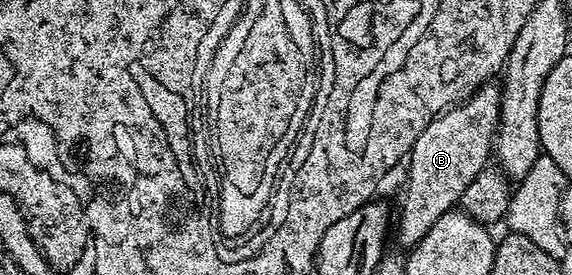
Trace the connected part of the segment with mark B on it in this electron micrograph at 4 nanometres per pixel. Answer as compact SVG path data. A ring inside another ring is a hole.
M489 84L479 86L474 92L474 96L470 96L450 110L445 110L430 124L426 124L426 128L418 136L418 140L414 140L412 149L406 158L408 183L404 186L404 215L401 216L397 228L396 225L394 228L395 237L397 234L404 248L418 245L422 236L426 236L426 232L430 232L430 228L434 228L434 224L438 224L438 220L442 220L442 216L446 216L446 212L459 207L462 192L466 192L466 188L470 188L474 176L478 176L478 172L482 172L493 157L496 129L499 123L500 86Z

